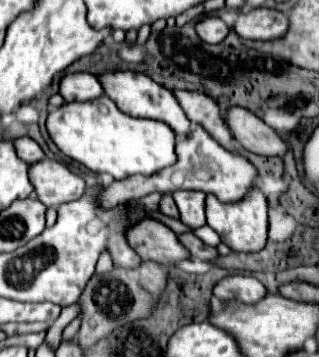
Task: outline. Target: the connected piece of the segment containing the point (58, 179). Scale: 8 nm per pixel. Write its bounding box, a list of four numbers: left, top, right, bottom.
[29,158,85,206]

